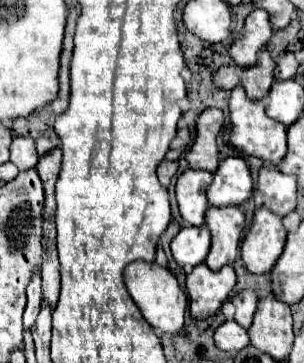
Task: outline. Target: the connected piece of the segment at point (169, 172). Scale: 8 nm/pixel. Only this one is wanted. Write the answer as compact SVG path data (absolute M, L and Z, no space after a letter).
M165 160L165 162L159 164L157 176L159 176L159 182L161 182L163 186L169 186L171 178L173 178L175 172L177 172L177 166L179 166L179 162L169 162L169 160Z

